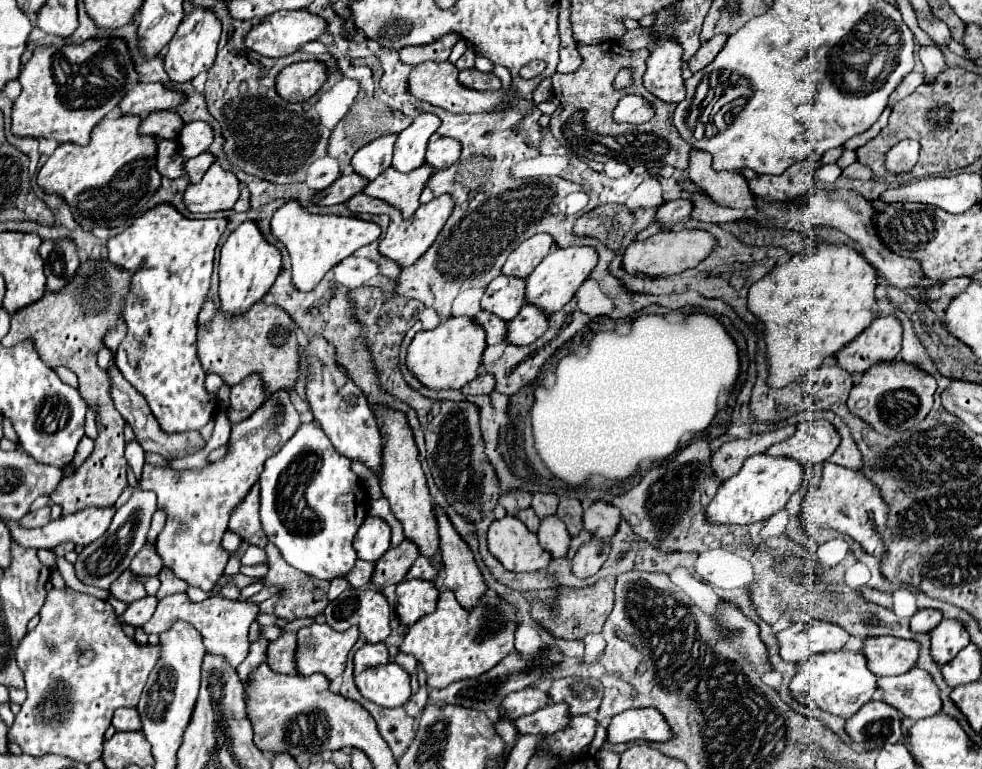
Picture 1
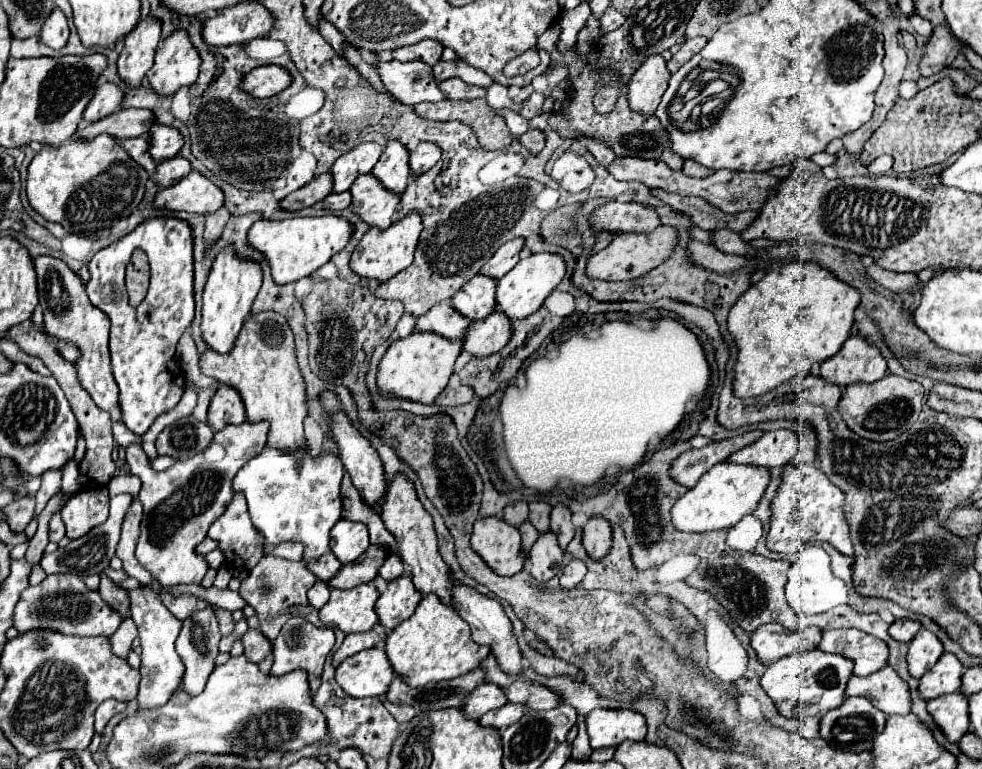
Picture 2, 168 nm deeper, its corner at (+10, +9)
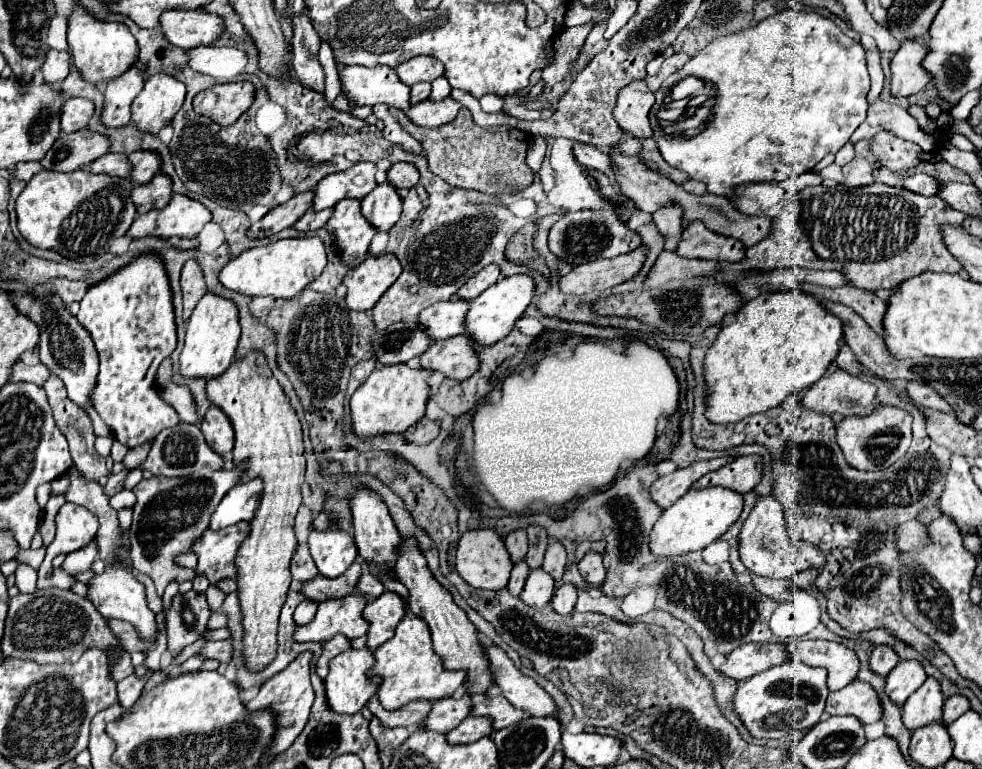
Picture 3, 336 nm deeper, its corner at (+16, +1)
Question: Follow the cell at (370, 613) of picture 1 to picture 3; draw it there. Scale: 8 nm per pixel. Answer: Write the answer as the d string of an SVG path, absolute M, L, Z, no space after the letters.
M352 593L342 599L322 601L318 605L316 617L308 623L296 629L294 639L296 641L328 641L334 635L342 633L348 639L356 639L368 633L370 623L362 617L362 611L366 607L366 597L362 593Z

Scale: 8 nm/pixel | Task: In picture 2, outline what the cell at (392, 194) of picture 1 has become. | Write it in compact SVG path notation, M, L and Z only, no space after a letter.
M372 173L360 175L352 187L352 205L350 209L370 227L378 227L380 231L390 227L390 219L400 203L400 197L386 191Z

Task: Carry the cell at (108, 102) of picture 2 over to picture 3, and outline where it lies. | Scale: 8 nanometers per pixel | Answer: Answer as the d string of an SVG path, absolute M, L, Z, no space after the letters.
M68 99L62 111L62 131L74 133L88 127L94 113L94 103L90 99Z

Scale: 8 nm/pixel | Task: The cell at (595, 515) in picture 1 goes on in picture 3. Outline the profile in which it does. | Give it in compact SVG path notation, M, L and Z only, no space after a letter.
M588 551L582 561L578 563L578 569L582 573L582 577L590 583L590 585L602 585L604 577L606 577L606 569L602 565L602 555L596 551Z

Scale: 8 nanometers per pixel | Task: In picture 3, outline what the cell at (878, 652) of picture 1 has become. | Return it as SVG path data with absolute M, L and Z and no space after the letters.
M794 641L788 643L792 659L810 667L828 669L828 689L838 691L852 683L860 671L858 655L838 641Z

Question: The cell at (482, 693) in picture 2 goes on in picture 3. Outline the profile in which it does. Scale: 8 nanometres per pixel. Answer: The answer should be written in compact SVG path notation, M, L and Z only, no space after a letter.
M462 697L462 699L440 699L432 705L432 711L428 715L428 719L424 721L424 725L430 731L438 731L438 733L448 733L452 729L456 729L472 711L472 699L470 697Z

